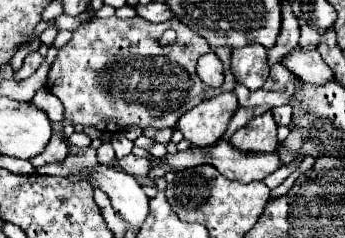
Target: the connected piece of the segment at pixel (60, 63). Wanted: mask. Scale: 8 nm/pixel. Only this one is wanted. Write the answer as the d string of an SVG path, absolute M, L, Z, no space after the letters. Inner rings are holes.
M94 17L86 23L82 23L74 31L74 37L58 51L56 61L52 63L50 73L48 73L46 89L62 101L64 119L68 119L72 125L92 125L98 131L114 131L114 135L124 133L128 127L140 127L140 129L176 127L178 117L182 113L186 113L190 107L196 107L206 97L216 97L224 91L232 91L236 85L236 79L230 73L230 53L232 51L228 47L218 47L214 51L224 63L224 83L214 89L214 87L204 85L198 79L196 61L200 55L204 55L208 51L210 51L210 47L206 43L206 39L202 39L198 33L190 31L178 19L170 19L164 23L150 23L142 17L132 17L132 19ZM166 29L174 29L178 33L178 37L176 37L174 45L162 47L158 43L158 37Z

